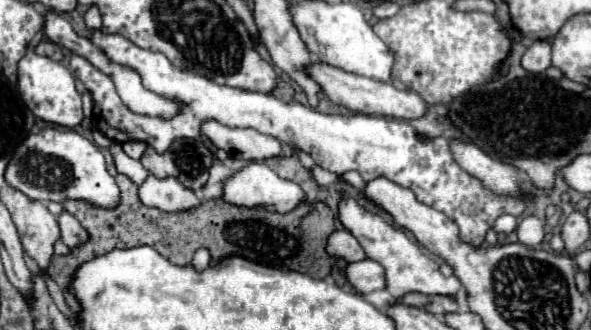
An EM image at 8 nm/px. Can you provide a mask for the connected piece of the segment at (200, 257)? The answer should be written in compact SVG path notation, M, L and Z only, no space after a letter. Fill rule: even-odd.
M200 248L196 254L194 254L194 260L192 260L192 266L196 270L204 270L210 266L210 252L206 248Z

